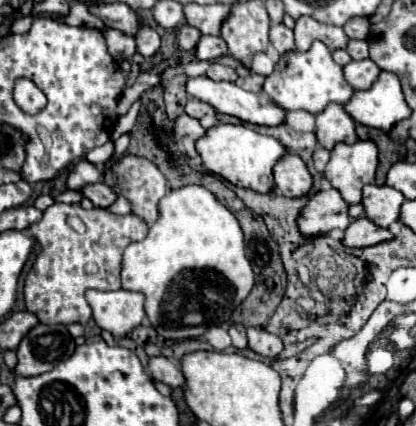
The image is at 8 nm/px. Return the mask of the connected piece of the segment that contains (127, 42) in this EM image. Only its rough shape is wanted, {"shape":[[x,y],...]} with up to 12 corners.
{"shape":[[109,27],[102,30],[114,60],[130,60],[136,40]]}

